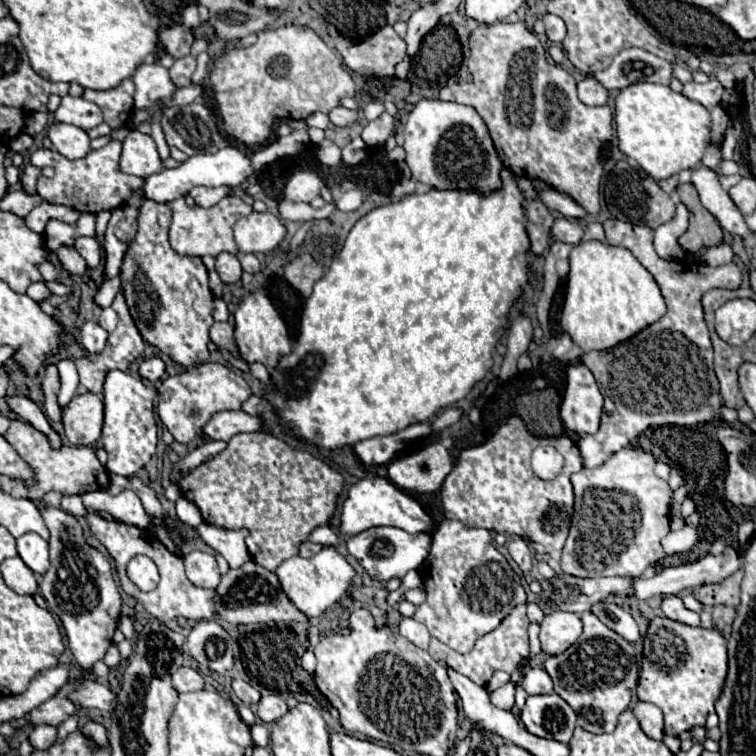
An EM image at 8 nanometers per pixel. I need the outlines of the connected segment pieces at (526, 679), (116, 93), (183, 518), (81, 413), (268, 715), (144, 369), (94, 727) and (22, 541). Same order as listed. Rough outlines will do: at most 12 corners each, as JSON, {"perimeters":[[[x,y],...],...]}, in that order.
{"perimeters":[[[539,666],[523,670],[521,688],[527,694],[549,694],[553,682]],[[133,80],[83,98],[103,110],[111,130],[125,128],[133,110]],[[183,496],[177,500],[177,520],[189,528],[203,522],[199,508]],[[97,394],[75,396],[63,410],[73,446],[101,438],[103,404]],[[275,694],[263,696],[255,708],[265,724],[285,716],[285,700]],[[157,356],[143,360],[141,378],[161,380],[165,364]],[[87,722],[81,730],[95,744],[107,744],[107,732],[97,722]],[[35,532],[17,538],[21,560],[35,572],[49,568],[47,542]]]}

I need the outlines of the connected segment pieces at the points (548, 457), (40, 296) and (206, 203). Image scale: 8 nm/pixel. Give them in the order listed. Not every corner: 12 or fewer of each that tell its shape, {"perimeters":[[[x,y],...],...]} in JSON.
{"perimeters":[[[553,446],[533,450],[531,466],[539,478],[553,480],[563,456]],[[43,282],[31,284],[27,296],[35,302],[43,302],[51,296]],[[193,188],[199,206],[211,208],[233,188]]]}

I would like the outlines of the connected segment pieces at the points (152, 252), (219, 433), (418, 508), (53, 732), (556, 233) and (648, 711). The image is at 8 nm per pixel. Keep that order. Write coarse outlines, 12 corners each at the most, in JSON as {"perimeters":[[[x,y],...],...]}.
{"perimeters":[[[145,200],[121,286],[145,342],[209,358],[201,258],[169,246],[171,208]],[[243,410],[217,412],[203,428],[211,440],[263,432],[263,418]],[[379,476],[351,486],[339,532],[431,534],[419,500]],[[35,726],[29,742],[49,748],[57,738],[57,726]],[[557,218],[553,240],[577,246],[585,234],[575,220]],[[637,702],[633,712],[649,738],[663,740],[663,712]]]}

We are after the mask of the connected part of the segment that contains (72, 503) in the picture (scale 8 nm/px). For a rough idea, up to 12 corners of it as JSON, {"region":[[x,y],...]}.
{"region":[[79,495],[64,496],[60,507],[80,519],[89,514]]}

